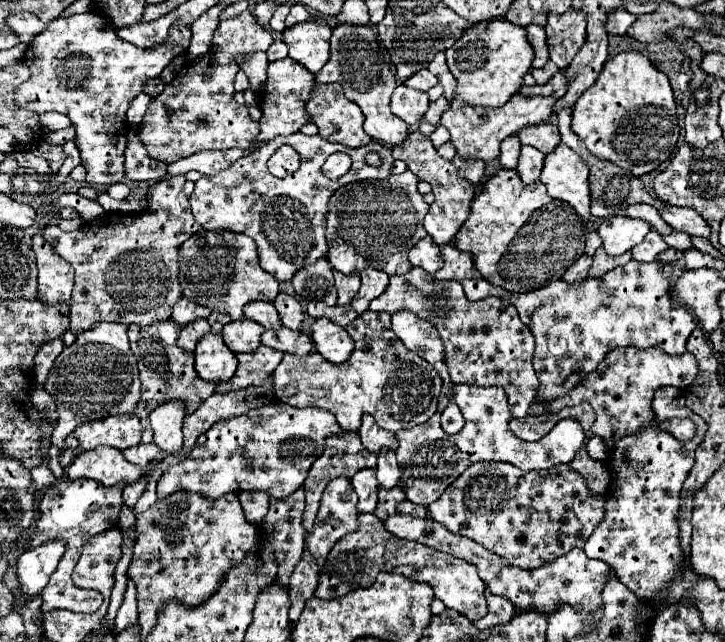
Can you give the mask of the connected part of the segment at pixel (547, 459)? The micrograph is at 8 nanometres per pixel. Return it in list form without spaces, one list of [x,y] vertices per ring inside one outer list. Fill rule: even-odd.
[[[452,384],[454,386],[454,402],[460,406],[462,416],[466,420],[464,428],[448,436],[440,426],[440,414],[448,404],[446,390],[438,396],[438,412],[424,422],[410,430],[404,430],[404,484],[402,490],[406,498],[414,504],[428,506],[442,496],[442,492],[474,462],[482,460],[496,460],[508,462],[518,466],[524,472],[552,468],[562,462],[570,462],[580,446],[584,444],[584,430],[572,418],[560,420],[552,432],[548,432],[538,442],[524,442],[514,436],[510,430],[510,408],[504,388],[500,386],[470,386],[470,384]]]

